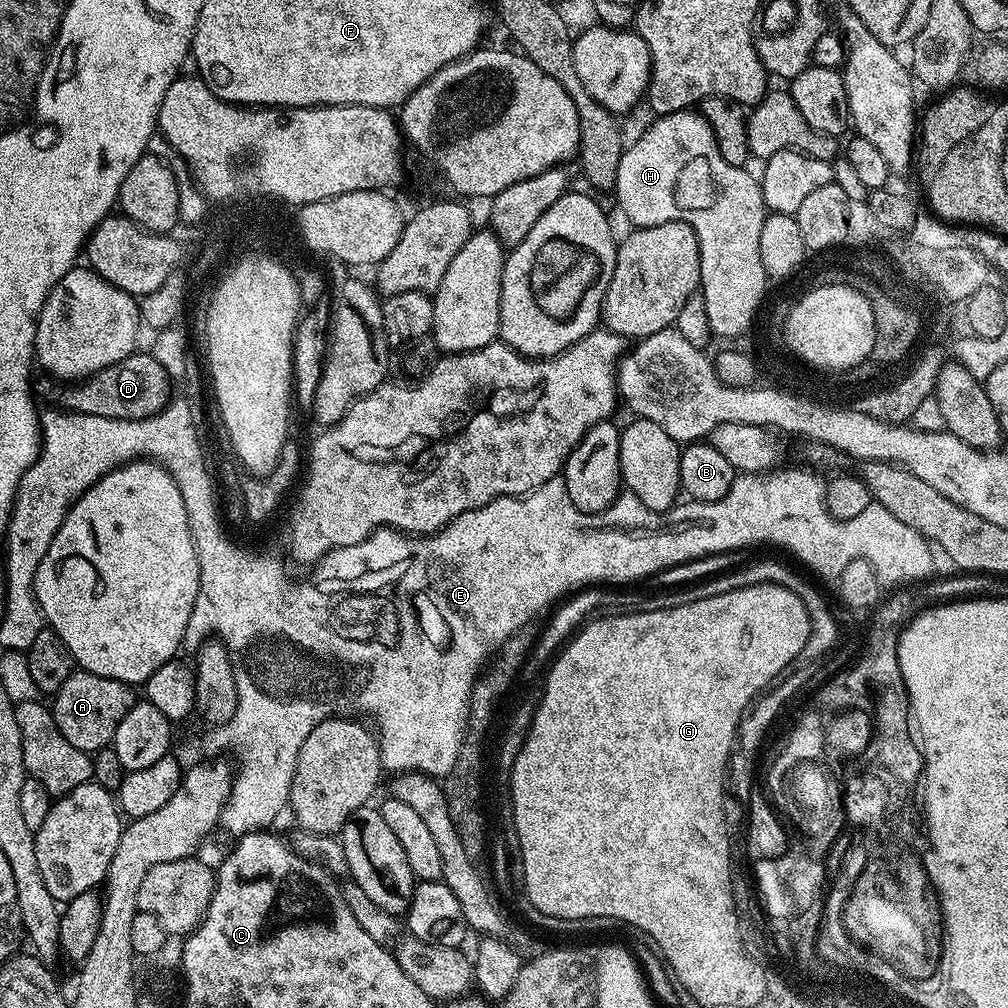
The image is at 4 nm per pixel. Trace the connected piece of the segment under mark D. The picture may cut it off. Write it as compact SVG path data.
M137 350L132 353L132 355L127 356L126 358L122 358L122 362L118 362L117 364L111 364L109 368L103 368L102 370L98 370L93 374L93 376L86 376L83 380L79 381L79 383L72 382L67 386L61 387L64 388L60 392L60 400L59 403L63 405L65 409L69 412L81 412L82 414L86 414L87 416L101 416L102 418L118 418L119 420L141 420L142 418L150 418L154 414L158 414L160 411L167 406L168 401L173 399L174 392L172 392L172 386L174 386L174 380L168 376L166 370L162 368L160 362L156 361L151 354L151 351L148 350Z

